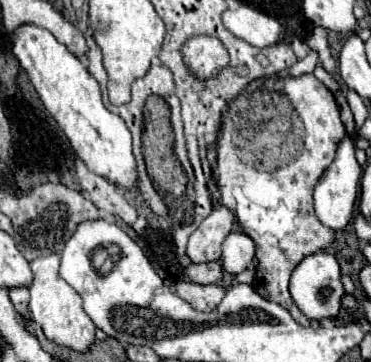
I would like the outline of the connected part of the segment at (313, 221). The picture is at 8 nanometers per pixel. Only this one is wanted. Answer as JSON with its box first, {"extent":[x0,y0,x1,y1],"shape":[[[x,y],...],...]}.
{"extent":[217,74,345,326],"shape":[[[313,74],[297,78],[255,78],[229,102],[219,120],[217,172],[221,202],[229,210],[233,210],[235,202],[235,216],[243,232],[257,244],[255,256],[259,266],[253,288],[263,298],[289,310],[301,326],[309,326],[309,320],[291,300],[287,288],[289,276],[307,254],[325,250],[335,240],[335,232],[325,228],[315,216],[313,188],[333,162],[335,150],[345,134],[333,94]]]}

